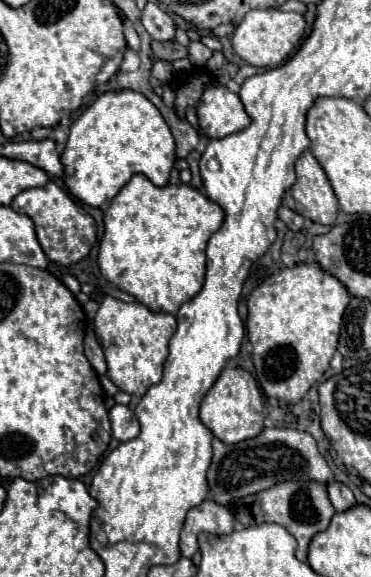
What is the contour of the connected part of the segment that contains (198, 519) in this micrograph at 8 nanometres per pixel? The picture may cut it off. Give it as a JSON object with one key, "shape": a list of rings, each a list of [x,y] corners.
{"shape":[[[202,501],[198,507],[188,511],[182,535],[180,551],[184,557],[192,557],[198,551],[198,533],[208,531],[214,535],[224,535],[234,531],[234,515],[228,507],[216,501]]]}

